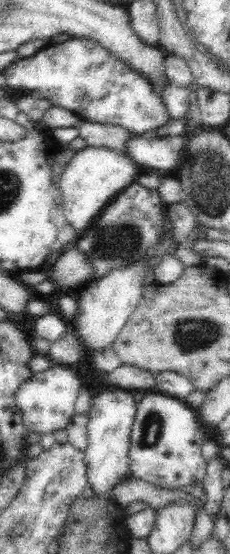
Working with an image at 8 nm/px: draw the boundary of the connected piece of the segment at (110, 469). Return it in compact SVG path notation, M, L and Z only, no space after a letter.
M110 387L93 399L88 411L87 449L84 451L86 478L97 497L111 495L113 487L129 477L129 434L135 415L135 401L127 390Z

